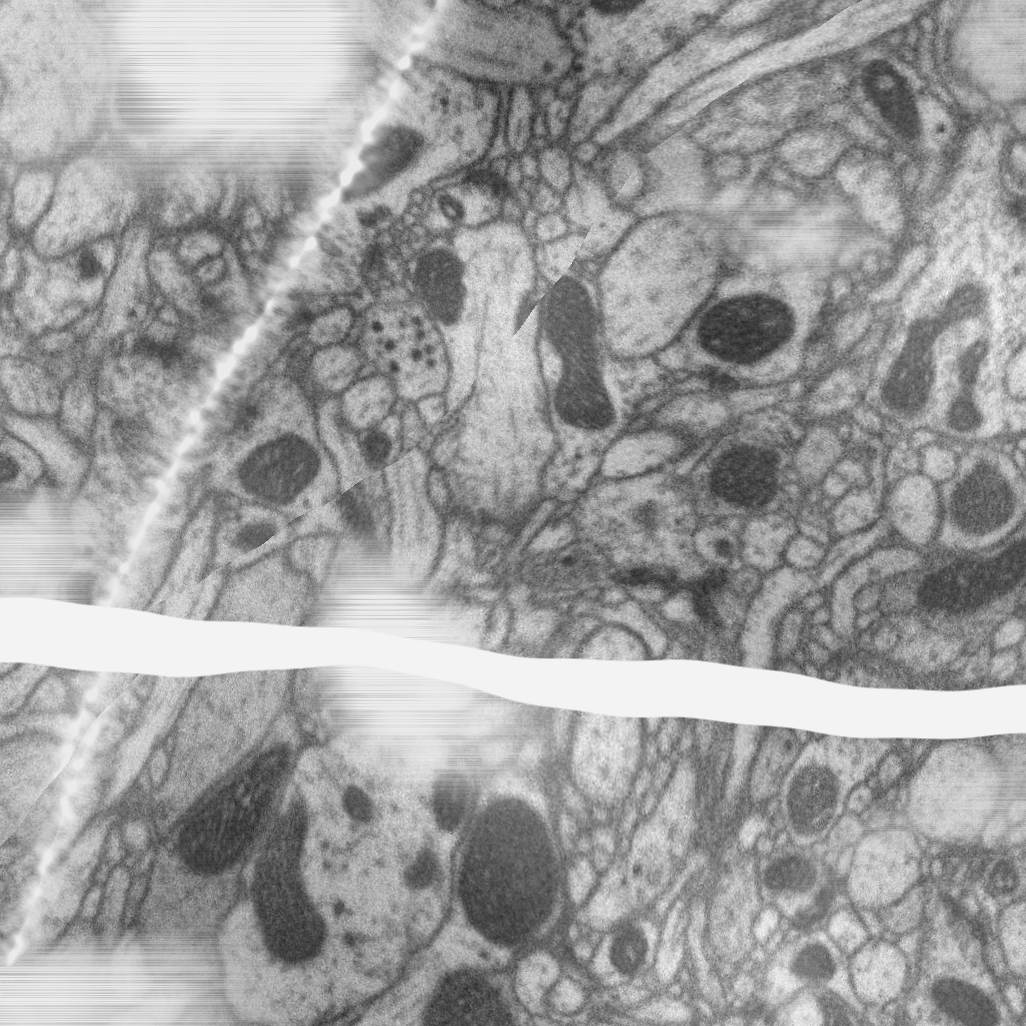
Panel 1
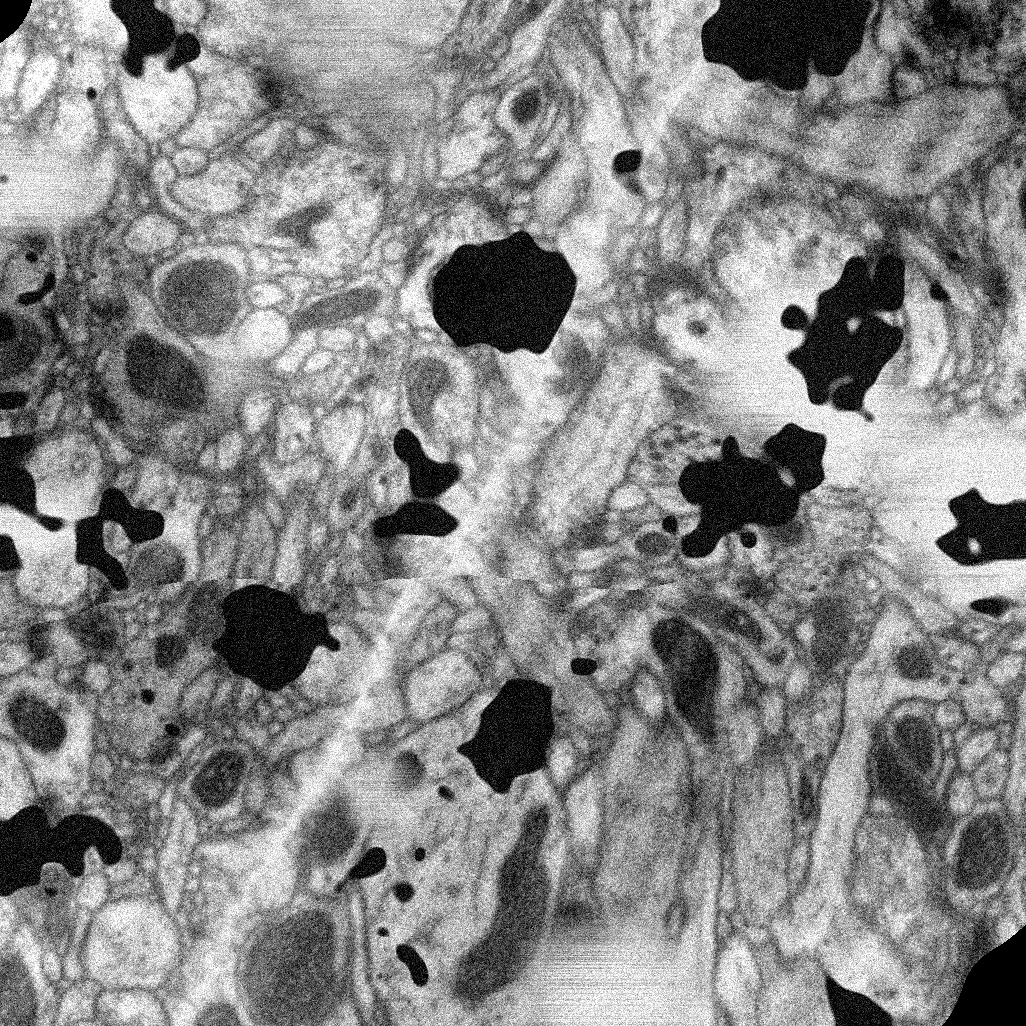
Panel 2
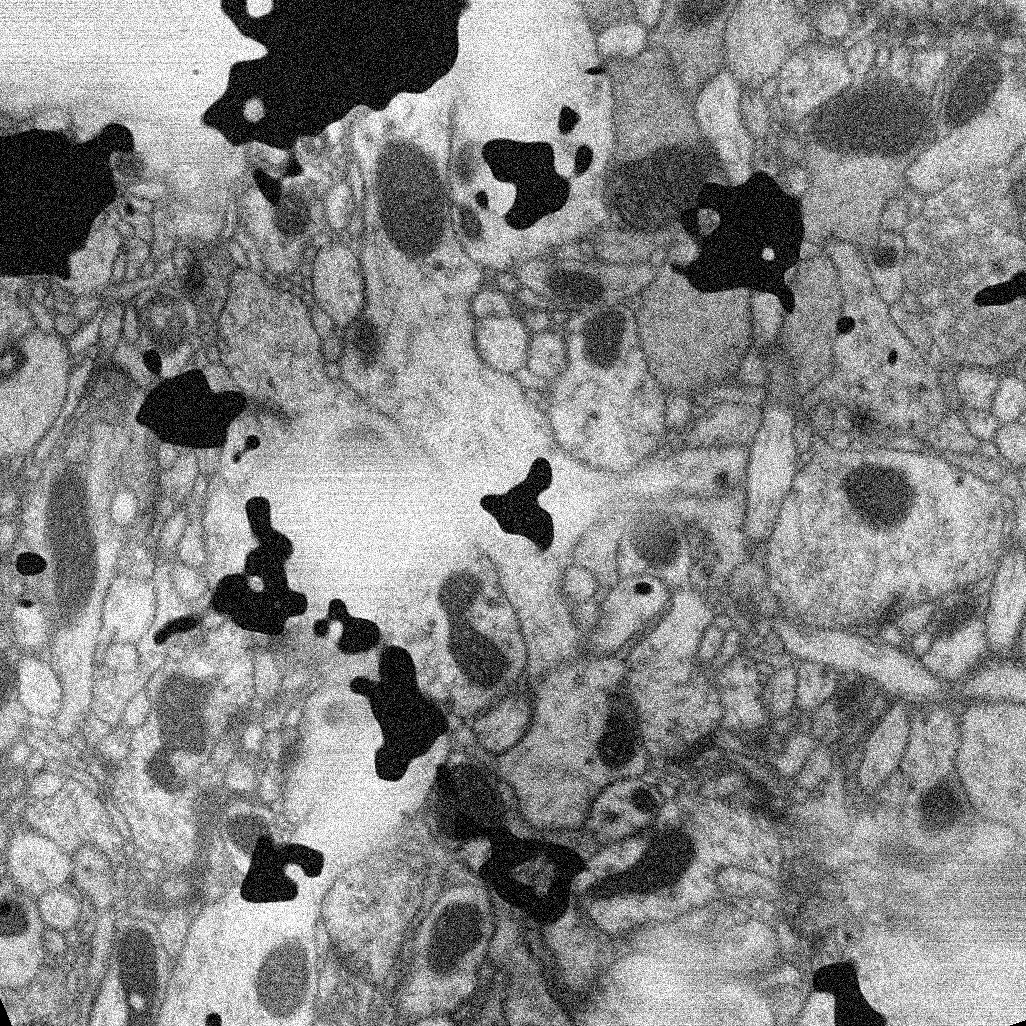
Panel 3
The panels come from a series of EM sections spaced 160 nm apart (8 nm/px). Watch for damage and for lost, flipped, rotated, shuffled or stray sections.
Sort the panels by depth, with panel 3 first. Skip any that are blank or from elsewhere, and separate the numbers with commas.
3, 1, 2

